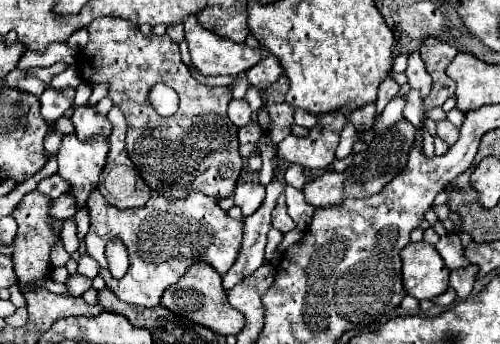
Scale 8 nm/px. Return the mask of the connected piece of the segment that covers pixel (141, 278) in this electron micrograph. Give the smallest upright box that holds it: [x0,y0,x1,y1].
[85,188,243,308]

